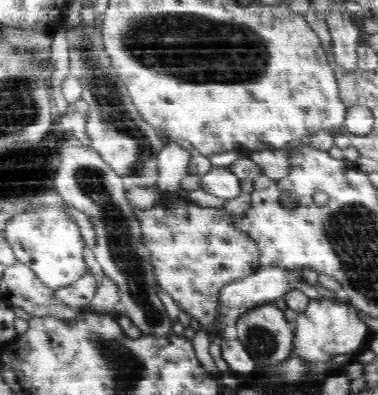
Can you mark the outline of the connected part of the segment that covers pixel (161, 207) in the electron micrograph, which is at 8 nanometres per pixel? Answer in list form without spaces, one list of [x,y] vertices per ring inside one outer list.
[[[170,193],[161,194],[150,210],[134,208],[135,217],[140,223],[143,242],[152,258],[152,267],[155,269],[156,280],[161,291],[169,294],[180,306],[180,311],[195,318],[206,330],[210,342],[219,341],[218,335],[214,339],[214,328],[219,320],[220,291],[224,286],[237,279],[256,273],[258,261],[258,247],[242,231],[233,226],[235,217],[226,210],[204,207],[198,201],[189,201],[174,198]]]

